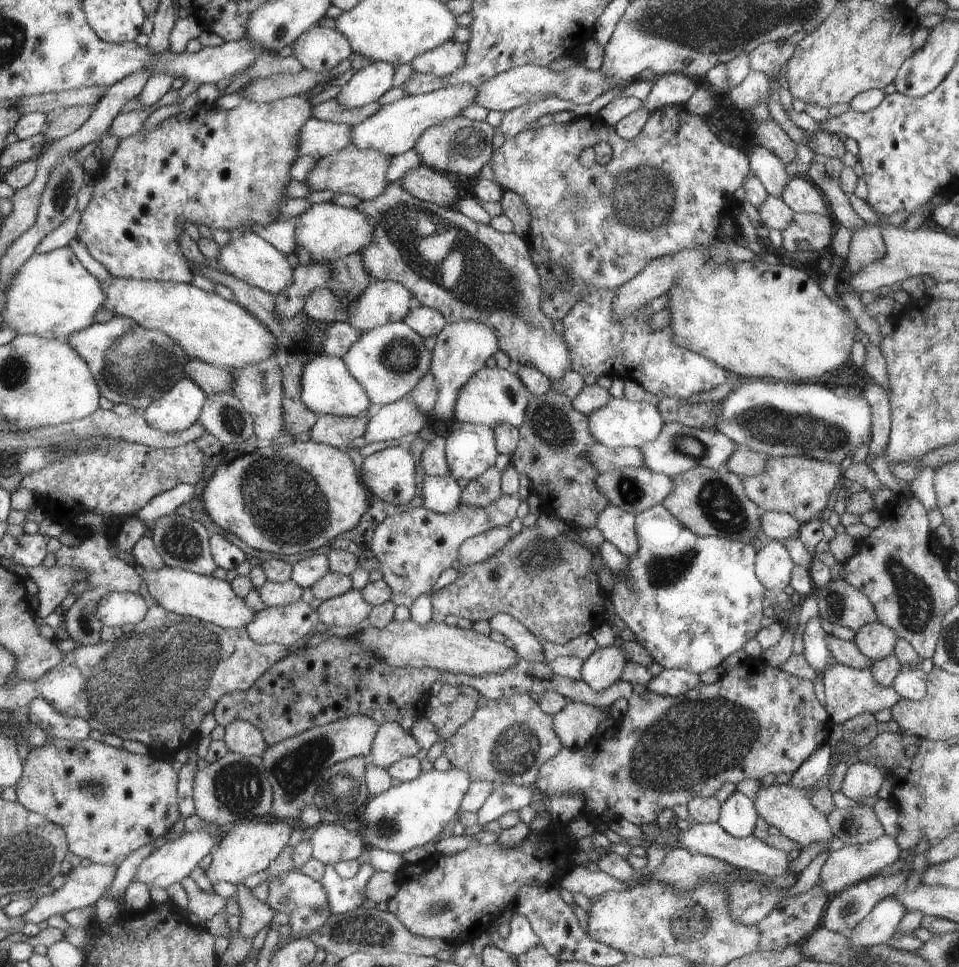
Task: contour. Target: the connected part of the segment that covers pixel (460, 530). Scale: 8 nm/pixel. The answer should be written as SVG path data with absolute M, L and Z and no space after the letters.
M502 494L486 508L476 508L461 502L449 513L416 507L400 514L388 515L374 530L369 548L372 549L371 556L380 564L384 582L391 588L390 600L396 606L410 608L418 596L430 594L434 582L446 568L452 566L452 562L458 558L458 548L469 537L503 525L509 525L514 534L520 533L524 526L516 516L516 510L522 501L518 494Z

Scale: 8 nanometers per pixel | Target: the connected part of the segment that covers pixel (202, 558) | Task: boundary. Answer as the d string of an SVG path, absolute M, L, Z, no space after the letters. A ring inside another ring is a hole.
M175 512L161 516L152 529L152 540L157 551L161 553L165 566L184 569L199 575L212 575L216 570L216 562L212 558L208 530L203 524L190 518L177 516Z

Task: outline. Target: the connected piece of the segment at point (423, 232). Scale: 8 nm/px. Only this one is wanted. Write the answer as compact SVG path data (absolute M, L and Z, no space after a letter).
M400 181L386 184L385 191L372 200L356 204L374 226L374 242L362 248L362 262L376 281L402 284L414 298L414 304L427 306L440 312L447 323L480 320L490 324L497 333L500 350L506 353L514 367L532 366L540 370L553 384L572 369L569 344L554 330L554 322L542 312L541 278L534 264L528 241L514 232L502 234L492 225L464 216L458 208L444 208L414 198Z

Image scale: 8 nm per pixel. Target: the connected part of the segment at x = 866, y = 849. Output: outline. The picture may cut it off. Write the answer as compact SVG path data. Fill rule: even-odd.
M882 835L864 844L844 845L828 855L826 862L822 865L817 885L831 896L836 895L846 887L876 875L876 872L900 859L900 851L901 848L896 839L889 835Z

